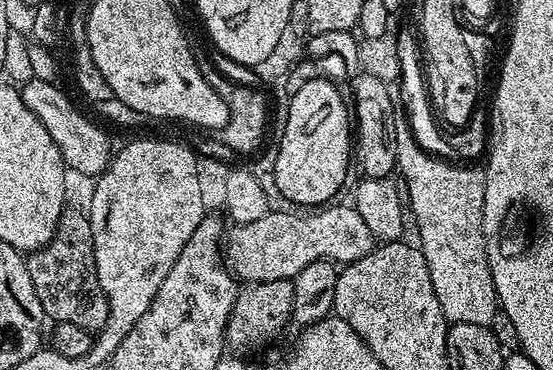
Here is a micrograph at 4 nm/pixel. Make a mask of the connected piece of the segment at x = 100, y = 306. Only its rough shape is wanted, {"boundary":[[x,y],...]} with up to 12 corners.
{"boundary":[[67,206],[26,255],[47,320],[91,333],[108,321],[92,225]]}

